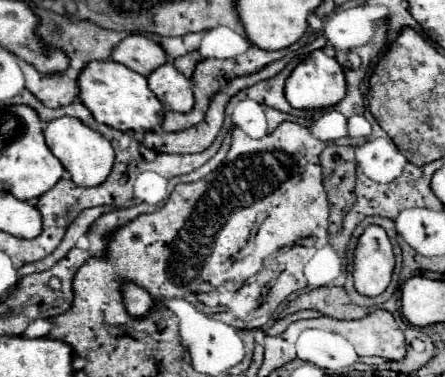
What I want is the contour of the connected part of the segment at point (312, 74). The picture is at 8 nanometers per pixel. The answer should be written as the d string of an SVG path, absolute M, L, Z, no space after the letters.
M314 50L306 60L302 60L286 80L286 100L298 110L324 110L338 104L346 96L346 78L342 66L336 58L326 56L322 50Z

